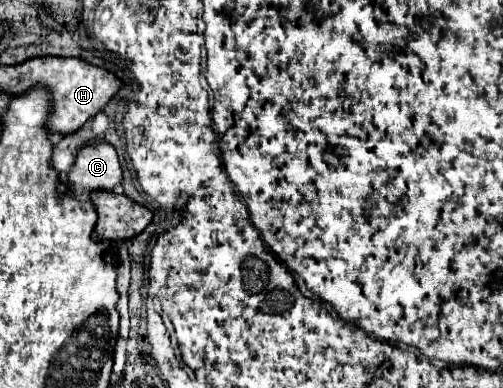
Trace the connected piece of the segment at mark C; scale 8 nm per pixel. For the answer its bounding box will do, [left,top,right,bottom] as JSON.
[68,142,122,194]

